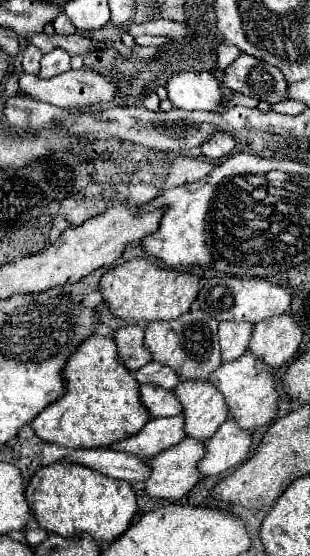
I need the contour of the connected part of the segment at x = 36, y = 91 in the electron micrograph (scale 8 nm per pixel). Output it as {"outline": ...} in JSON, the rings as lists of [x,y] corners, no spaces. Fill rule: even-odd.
{"outline":[[[79,69],[79,71],[67,71],[61,73],[53,79],[39,79],[37,75],[27,75],[21,73],[19,77],[19,89],[23,93],[27,93],[29,97],[43,101],[43,103],[51,103],[55,107],[61,109],[75,109],[75,107],[95,107],[99,103],[107,103],[113,101],[117,95],[117,83],[113,79],[109,79],[107,75],[99,75],[95,71],[89,69]]]}

